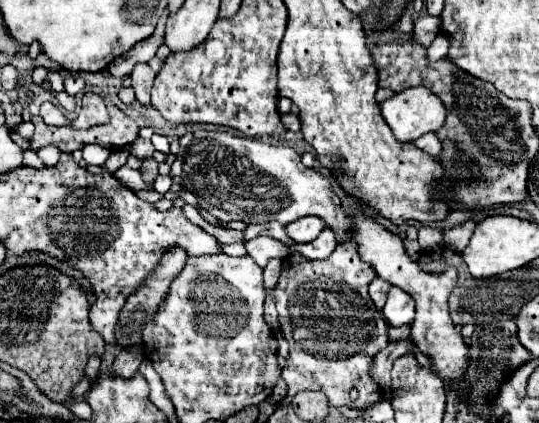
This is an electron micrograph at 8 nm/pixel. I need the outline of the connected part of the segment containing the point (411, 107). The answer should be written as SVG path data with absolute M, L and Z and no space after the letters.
M405 89L383 101L383 119L399 141L413 141L445 123L445 105L429 89Z

